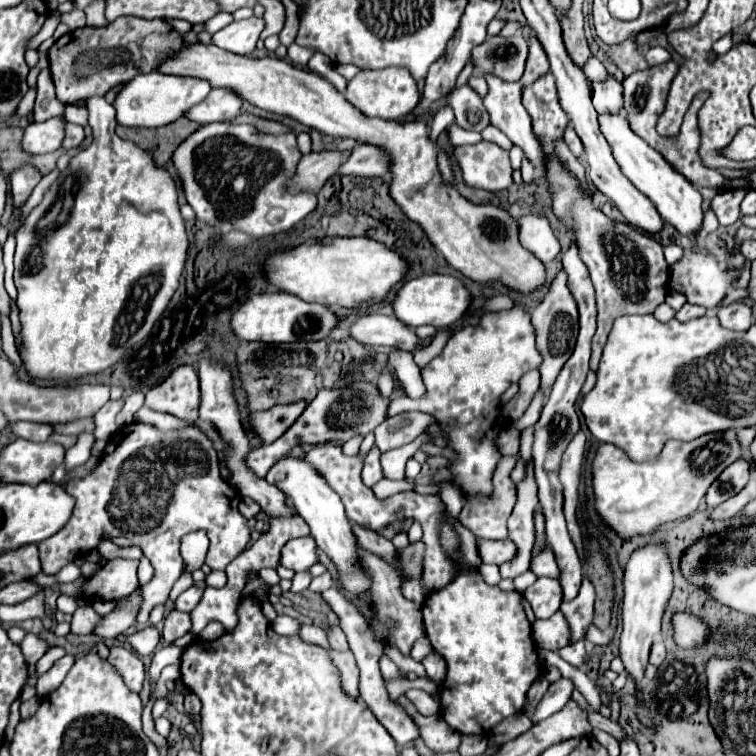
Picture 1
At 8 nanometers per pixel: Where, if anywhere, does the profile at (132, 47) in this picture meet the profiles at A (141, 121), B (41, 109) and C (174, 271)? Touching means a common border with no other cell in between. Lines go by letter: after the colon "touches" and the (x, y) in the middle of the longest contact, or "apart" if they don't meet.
A: touches (140, 73)
B: touches (54, 87)
C: touches (92, 96)

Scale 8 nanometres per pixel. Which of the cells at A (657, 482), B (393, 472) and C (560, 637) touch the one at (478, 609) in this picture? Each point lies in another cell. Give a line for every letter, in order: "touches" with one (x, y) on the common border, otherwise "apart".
A: apart
B: apart
C: touches (532, 637)

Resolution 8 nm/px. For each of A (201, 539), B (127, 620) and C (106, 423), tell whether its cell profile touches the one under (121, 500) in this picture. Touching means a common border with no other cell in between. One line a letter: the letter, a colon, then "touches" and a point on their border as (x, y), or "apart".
A: touches (189, 533)
B: touches (138, 606)
C: touches (113, 435)

